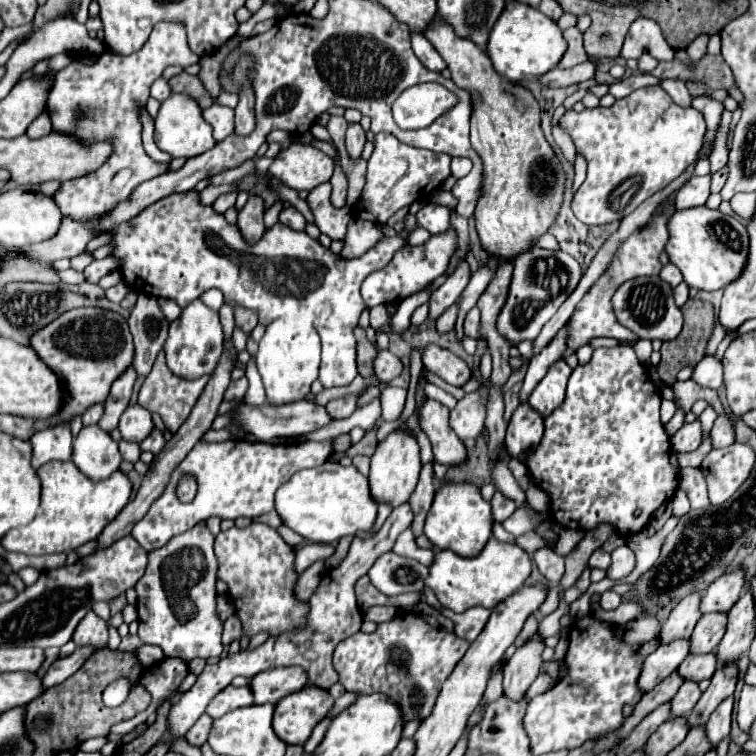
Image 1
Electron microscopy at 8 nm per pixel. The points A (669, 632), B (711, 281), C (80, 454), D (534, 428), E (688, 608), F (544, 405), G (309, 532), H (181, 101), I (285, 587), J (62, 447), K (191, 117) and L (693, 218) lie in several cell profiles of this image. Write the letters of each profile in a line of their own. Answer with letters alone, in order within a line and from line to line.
A E
B L
C
D
F
G
H K
I
J

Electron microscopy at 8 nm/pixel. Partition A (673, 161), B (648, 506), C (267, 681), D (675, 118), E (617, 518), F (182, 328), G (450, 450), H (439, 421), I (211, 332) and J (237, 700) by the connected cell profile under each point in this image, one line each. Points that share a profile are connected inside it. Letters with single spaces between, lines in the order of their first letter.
A D
B E
C
F I
G H
J

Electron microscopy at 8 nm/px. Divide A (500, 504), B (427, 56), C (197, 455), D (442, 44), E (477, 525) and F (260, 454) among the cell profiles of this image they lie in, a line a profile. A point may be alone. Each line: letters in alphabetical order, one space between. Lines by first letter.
A
B
C F
D
E

